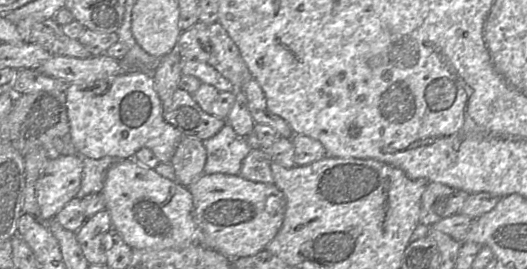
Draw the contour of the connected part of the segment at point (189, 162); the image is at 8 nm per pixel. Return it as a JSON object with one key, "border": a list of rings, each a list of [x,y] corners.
{"border":[[[183,136],[169,162],[173,166],[177,182],[185,187],[192,184],[204,174],[206,158],[206,149],[201,140]]]}

